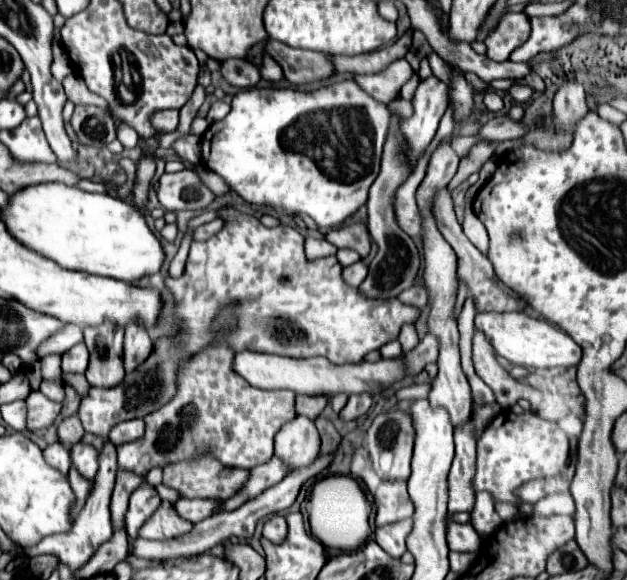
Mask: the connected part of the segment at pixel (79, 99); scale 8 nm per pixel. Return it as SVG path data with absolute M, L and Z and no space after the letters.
M70 74L66 76L66 80L62 82L64 84L64 90L66 90L66 96L70 102L74 104L92 104L92 106L98 106L102 110L108 112L108 106L104 106L104 98L100 96L94 96L86 86L84 86L84 80L78 78L78 74Z

